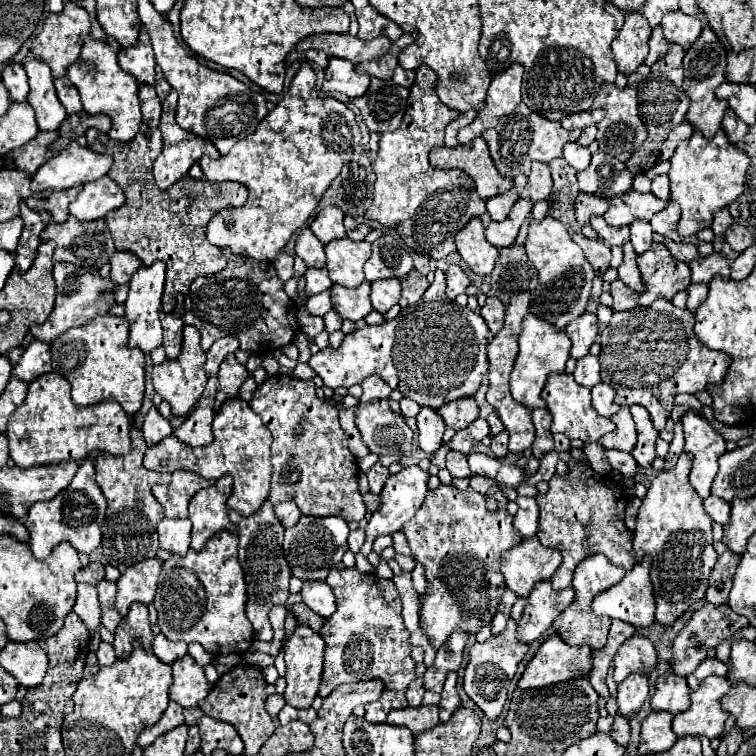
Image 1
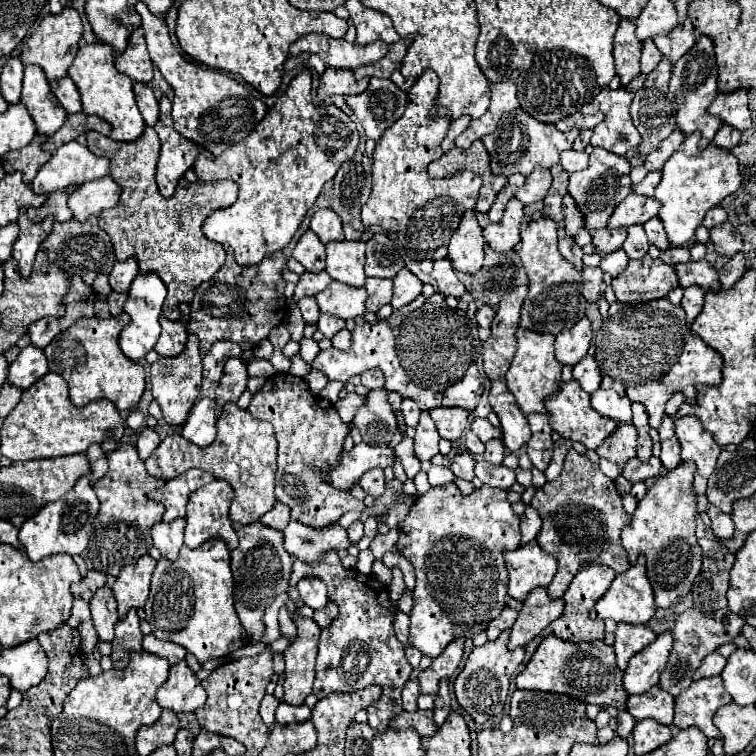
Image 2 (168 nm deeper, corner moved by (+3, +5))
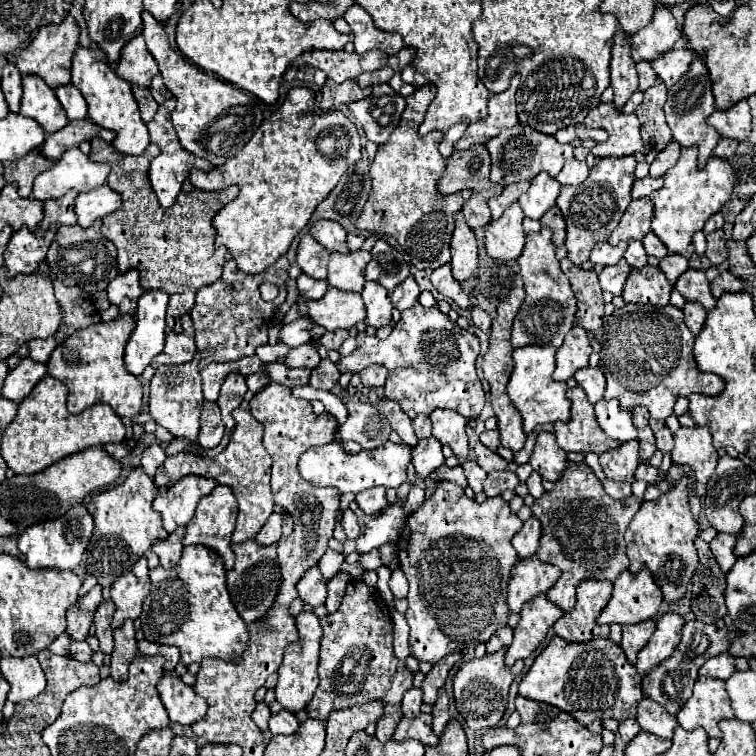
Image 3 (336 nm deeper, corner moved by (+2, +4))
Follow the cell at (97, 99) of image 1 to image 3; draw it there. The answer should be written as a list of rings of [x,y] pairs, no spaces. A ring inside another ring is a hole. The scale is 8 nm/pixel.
[[[78,48],[76,50],[72,58],[72,84],[82,92],[82,96],[88,102],[88,118],[98,126],[116,132],[116,138],[112,144],[118,152],[138,156],[148,148],[150,144],[148,128],[138,116],[138,104],[134,100],[132,86],[126,80],[116,76],[102,48]]]

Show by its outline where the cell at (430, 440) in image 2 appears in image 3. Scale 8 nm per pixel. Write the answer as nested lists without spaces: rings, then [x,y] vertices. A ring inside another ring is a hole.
[[[434,436],[430,438],[420,438],[418,444],[412,450],[412,462],[416,472],[426,478],[432,470],[436,470],[438,466],[444,464],[444,454],[442,454],[442,444],[438,444],[438,440],[434,440]]]

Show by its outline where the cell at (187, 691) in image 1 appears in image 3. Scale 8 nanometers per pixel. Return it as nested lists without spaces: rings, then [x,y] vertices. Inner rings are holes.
[[[164,674],[158,682],[158,692],[172,722],[194,724],[196,720],[204,718],[208,710],[206,700],[198,696],[192,686],[184,684],[180,676]]]

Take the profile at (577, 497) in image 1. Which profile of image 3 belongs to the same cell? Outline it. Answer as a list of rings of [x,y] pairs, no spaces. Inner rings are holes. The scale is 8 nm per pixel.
[[[586,462],[566,464],[564,474],[554,488],[544,492],[544,496],[532,506],[532,514],[542,522],[542,538],[536,556],[562,570],[562,576],[546,594],[550,602],[568,612],[574,608],[574,590],[580,580],[606,578],[614,582],[620,572],[628,570],[624,532],[638,508],[640,502],[632,496],[626,500],[614,500],[606,494],[602,482]]]

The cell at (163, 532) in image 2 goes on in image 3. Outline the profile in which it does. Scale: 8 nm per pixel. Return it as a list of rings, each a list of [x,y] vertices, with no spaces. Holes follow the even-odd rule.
[[[176,528],[176,532],[168,534],[166,538],[162,540],[156,540],[152,544],[152,552],[158,554],[160,558],[160,566],[164,566],[166,570],[168,568],[174,568],[182,556],[182,538],[184,538],[184,528]]]

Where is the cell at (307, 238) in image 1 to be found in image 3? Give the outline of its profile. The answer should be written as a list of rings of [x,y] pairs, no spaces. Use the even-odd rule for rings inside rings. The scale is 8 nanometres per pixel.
[[[306,234],[296,252],[296,264],[302,268],[304,274],[312,278],[326,278],[326,264],[330,252],[326,252],[310,234]]]

